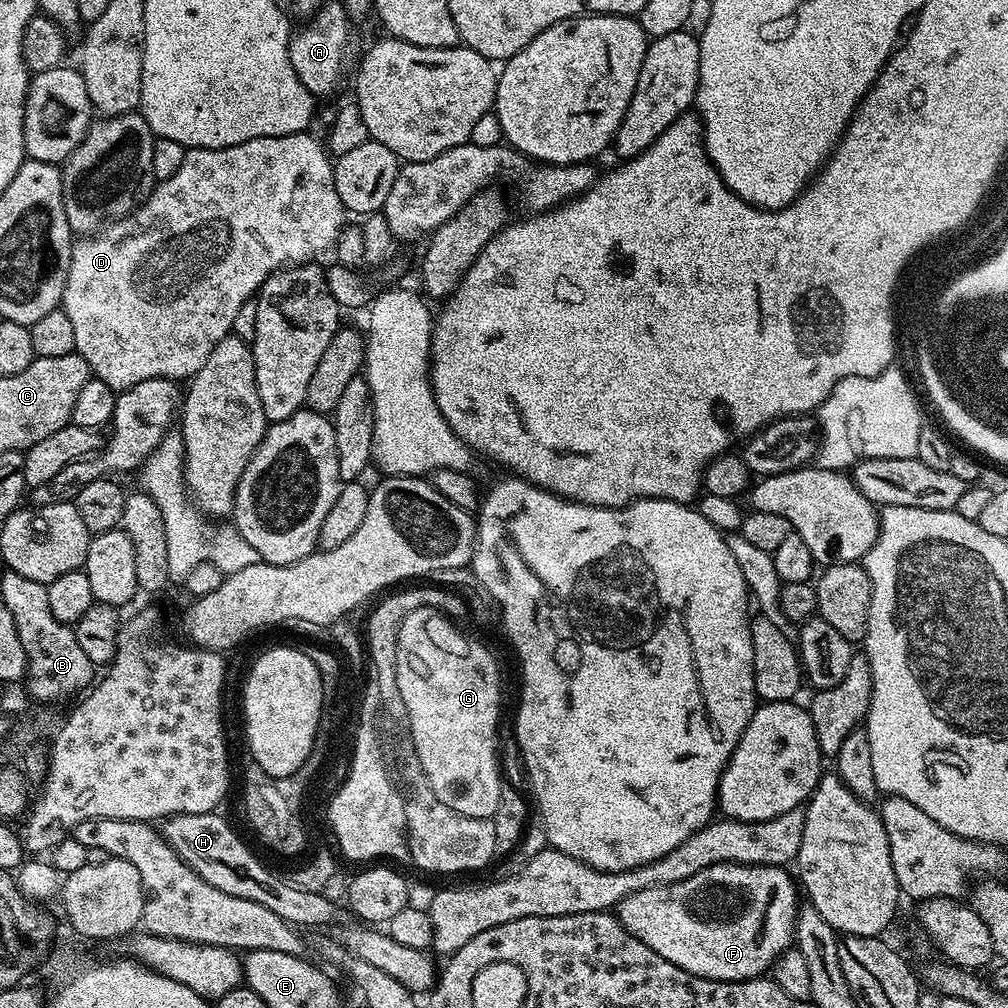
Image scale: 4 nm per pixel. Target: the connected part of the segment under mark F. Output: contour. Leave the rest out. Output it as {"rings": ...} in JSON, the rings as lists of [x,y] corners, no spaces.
{"rings":[[[715,864],[714,866],[706,866],[706,870],[698,870],[698,874],[690,874],[690,878],[682,878],[682,882],[670,882],[657,888],[647,888],[630,894],[618,906],[618,919],[620,925],[627,932],[634,934],[634,938],[638,938],[640,944],[650,946],[650,950],[654,950],[654,954],[662,954],[662,958],[666,958],[666,962],[674,962],[674,966],[678,966],[690,974],[710,978],[711,980],[721,980],[722,982],[755,980],[763,977],[771,969],[773,962],[793,947],[794,944],[798,884],[793,873],[791,871],[788,873],[788,871],[789,869],[784,866],[775,868],[774,866],[758,866],[757,864]]]}

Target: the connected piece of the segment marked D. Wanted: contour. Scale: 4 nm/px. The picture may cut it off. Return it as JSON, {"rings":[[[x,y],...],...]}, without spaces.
{"rings":[[[305,130],[286,134],[285,136],[267,136],[254,138],[250,142],[242,142],[238,146],[225,148],[190,148],[184,153],[184,161],[174,178],[159,181],[153,187],[147,200],[132,213],[109,223],[95,234],[85,235],[72,245],[72,261],[66,278],[66,290],[62,307],[74,325],[75,352],[86,358],[91,375],[97,380],[106,382],[115,392],[125,392],[138,382],[146,382],[150,378],[166,378],[177,382],[187,381],[210,358],[210,350],[222,342],[222,338],[230,335],[234,326],[234,318],[238,310],[242,310],[242,302],[253,299],[261,286],[274,273],[285,266],[295,266],[315,261],[324,251],[335,249],[338,234],[346,227],[346,213],[342,206],[342,198],[338,198],[338,190],[334,190],[333,161],[320,144]]]}

